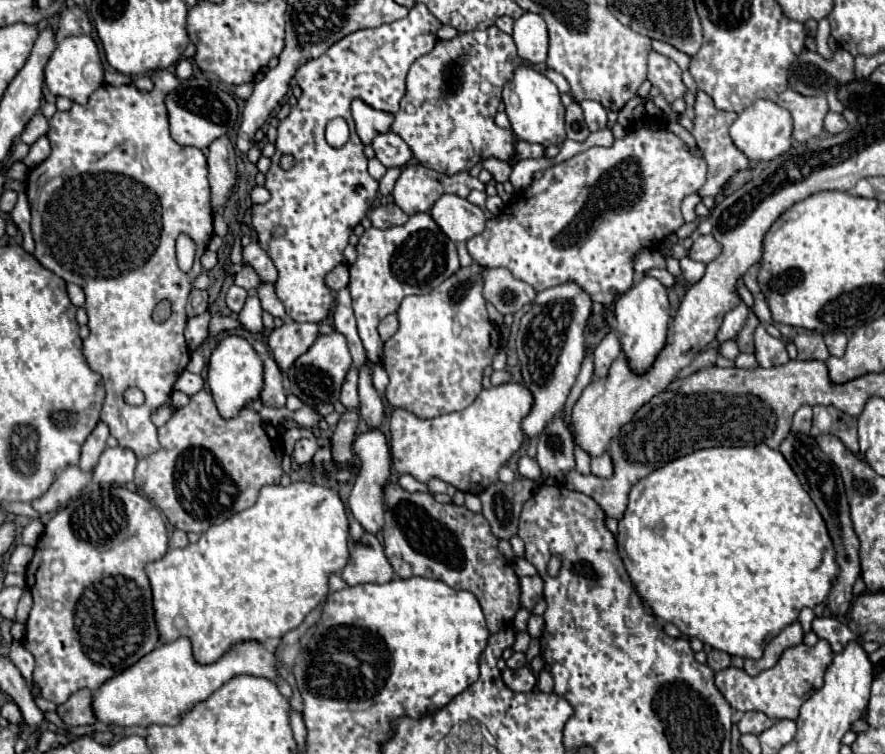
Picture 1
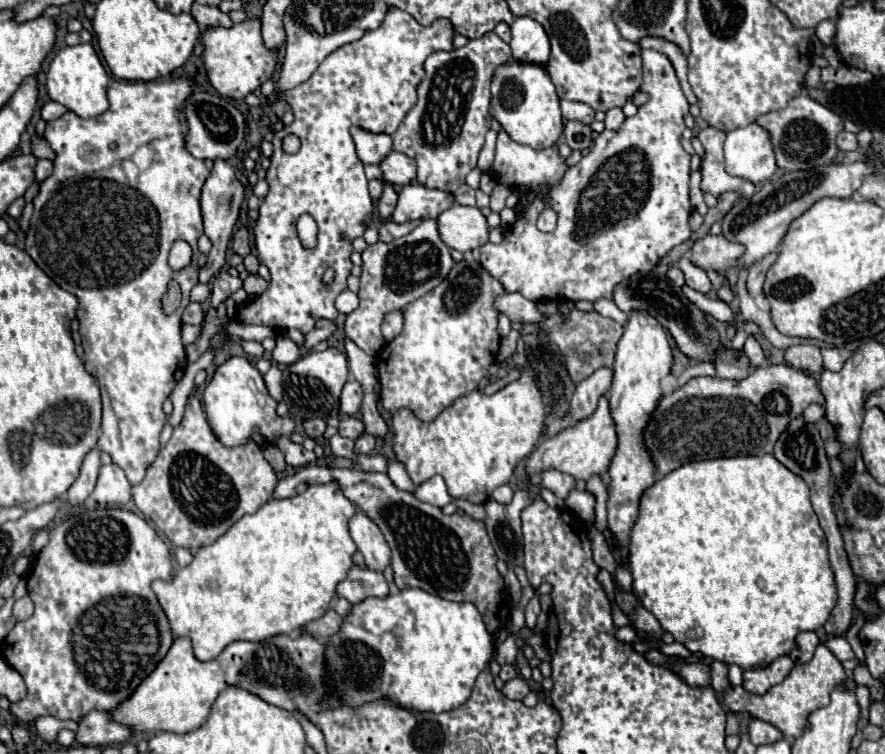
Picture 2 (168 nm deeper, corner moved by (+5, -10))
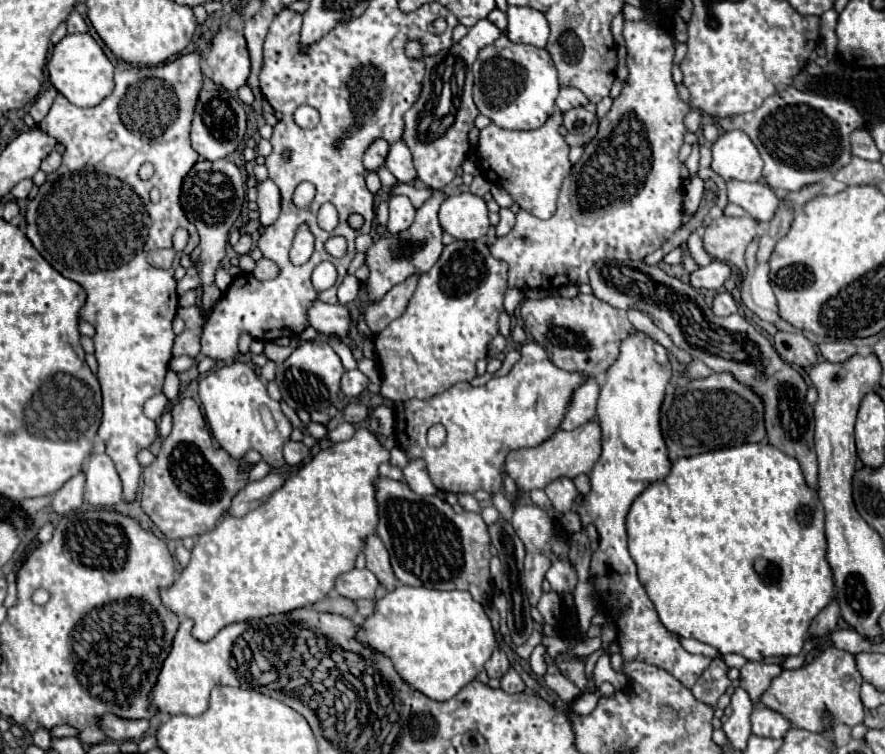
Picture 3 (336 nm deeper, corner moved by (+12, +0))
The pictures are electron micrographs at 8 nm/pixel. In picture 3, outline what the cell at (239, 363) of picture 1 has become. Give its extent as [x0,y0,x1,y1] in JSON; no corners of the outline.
[199,361,291,469]

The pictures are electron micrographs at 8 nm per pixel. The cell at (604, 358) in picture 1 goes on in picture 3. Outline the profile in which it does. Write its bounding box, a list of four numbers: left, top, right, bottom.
[561,377,599,429]

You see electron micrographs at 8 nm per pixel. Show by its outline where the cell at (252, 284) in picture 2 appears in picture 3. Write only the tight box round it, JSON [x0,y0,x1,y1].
[251,259,279,279]

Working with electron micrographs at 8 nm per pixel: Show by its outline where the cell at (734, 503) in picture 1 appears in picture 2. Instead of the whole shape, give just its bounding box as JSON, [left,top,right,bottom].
[628,455,836,669]

